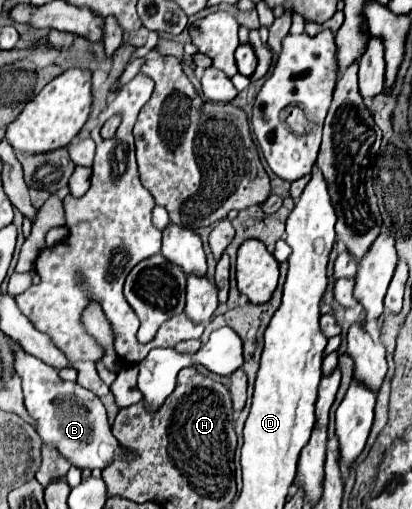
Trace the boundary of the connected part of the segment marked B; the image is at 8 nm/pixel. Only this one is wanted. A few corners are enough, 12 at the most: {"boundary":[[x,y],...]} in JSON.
{"boundary":[[16,351],[36,431],[78,469],[132,455],[102,401]]}

